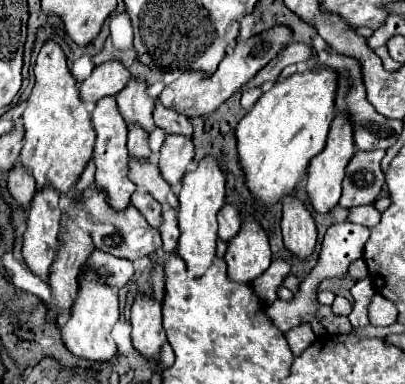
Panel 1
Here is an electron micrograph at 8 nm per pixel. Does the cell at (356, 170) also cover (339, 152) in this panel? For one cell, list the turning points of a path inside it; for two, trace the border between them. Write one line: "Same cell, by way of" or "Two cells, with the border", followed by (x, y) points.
Two cells, with the border (339, 204), (342, 197), (342, 182), (345, 178), (345, 169), (358, 150)

